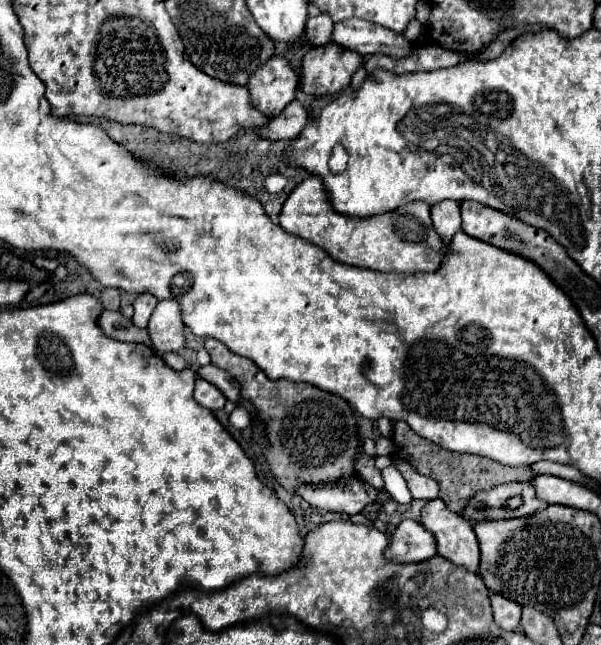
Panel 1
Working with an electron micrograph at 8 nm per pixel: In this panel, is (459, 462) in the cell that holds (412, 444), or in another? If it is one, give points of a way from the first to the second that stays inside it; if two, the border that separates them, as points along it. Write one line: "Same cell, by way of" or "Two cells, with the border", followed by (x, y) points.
Same cell, by way of (432, 455)

